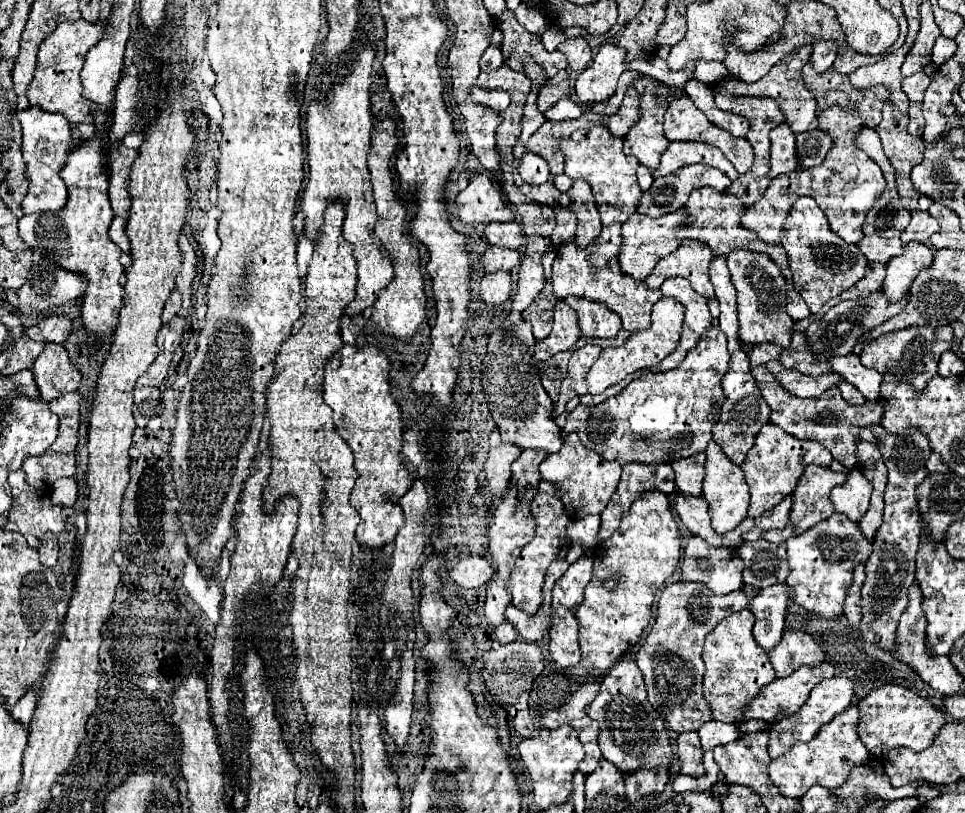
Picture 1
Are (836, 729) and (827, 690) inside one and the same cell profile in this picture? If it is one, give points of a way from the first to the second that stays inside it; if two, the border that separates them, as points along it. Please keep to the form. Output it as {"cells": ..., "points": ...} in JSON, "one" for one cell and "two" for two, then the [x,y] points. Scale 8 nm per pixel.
{"cells":"two","points":[[772,759],[783,756],[796,743],[812,740],[825,724],[831,722],[837,714],[844,712],[847,706],[853,703]]}

